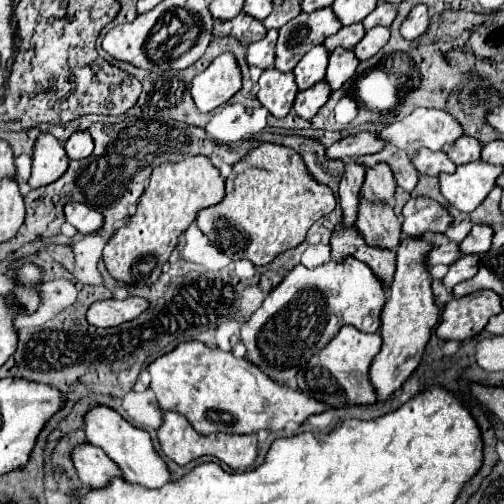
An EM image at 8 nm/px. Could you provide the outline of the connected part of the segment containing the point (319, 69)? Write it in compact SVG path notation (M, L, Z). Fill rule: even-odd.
M323 44L311 48L311 52L307 52L307 56L303 56L303 60L299 60L299 64L293 70L299 90L305 90L313 86L315 82L323 80L327 62L329 62L329 52Z

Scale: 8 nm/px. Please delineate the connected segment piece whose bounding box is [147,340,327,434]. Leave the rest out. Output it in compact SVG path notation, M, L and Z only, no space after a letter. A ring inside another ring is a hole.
M191 340L177 344L175 350L159 356L149 364L151 390L163 412L173 410L183 414L199 434L231 432L251 434L259 430L281 430L287 422L305 422L311 414L327 410L325 404L295 392L285 384L275 384L255 364L237 358L231 352L209 348L203 342Z

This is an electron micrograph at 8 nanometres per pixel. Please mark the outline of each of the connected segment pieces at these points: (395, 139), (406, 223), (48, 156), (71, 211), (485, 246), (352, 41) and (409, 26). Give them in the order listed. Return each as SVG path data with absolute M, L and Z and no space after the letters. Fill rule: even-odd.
M417 108L409 116L389 124L381 130L381 138L391 142L397 148L403 150L417 150L417 148L429 148L429 150L443 150L445 144L451 144L463 136L463 126L445 110L439 108Z
M411 198L403 208L403 232L421 236L425 232L445 232L451 216L431 198Z
M41 132L33 146L33 170L29 186L39 188L55 182L65 174L67 164L69 158L65 146L51 132Z
M81 202L65 204L65 218L81 234L97 232L101 228L101 224L103 224L103 216L95 208L91 208L87 204L81 204Z
M485 224L473 226L471 232L467 234L467 238L459 244L461 254L483 254L483 252L487 252L491 246L491 236L493 236L491 226L485 226Z
M361 22L351 24L351 26L343 26L337 34L329 36L323 44L329 48L329 52L333 52L337 46L341 48L355 48L355 44L365 36L365 28Z
M417 4L409 16L405 18L405 22L401 24L401 36L405 40L415 40L419 38L429 26L429 10L425 4Z

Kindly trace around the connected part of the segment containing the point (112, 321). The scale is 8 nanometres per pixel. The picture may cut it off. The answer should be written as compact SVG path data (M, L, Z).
M127 298L127 300L101 300L91 304L87 312L87 320L101 328L119 326L123 322L133 320L135 316L143 314L149 308L145 298Z

